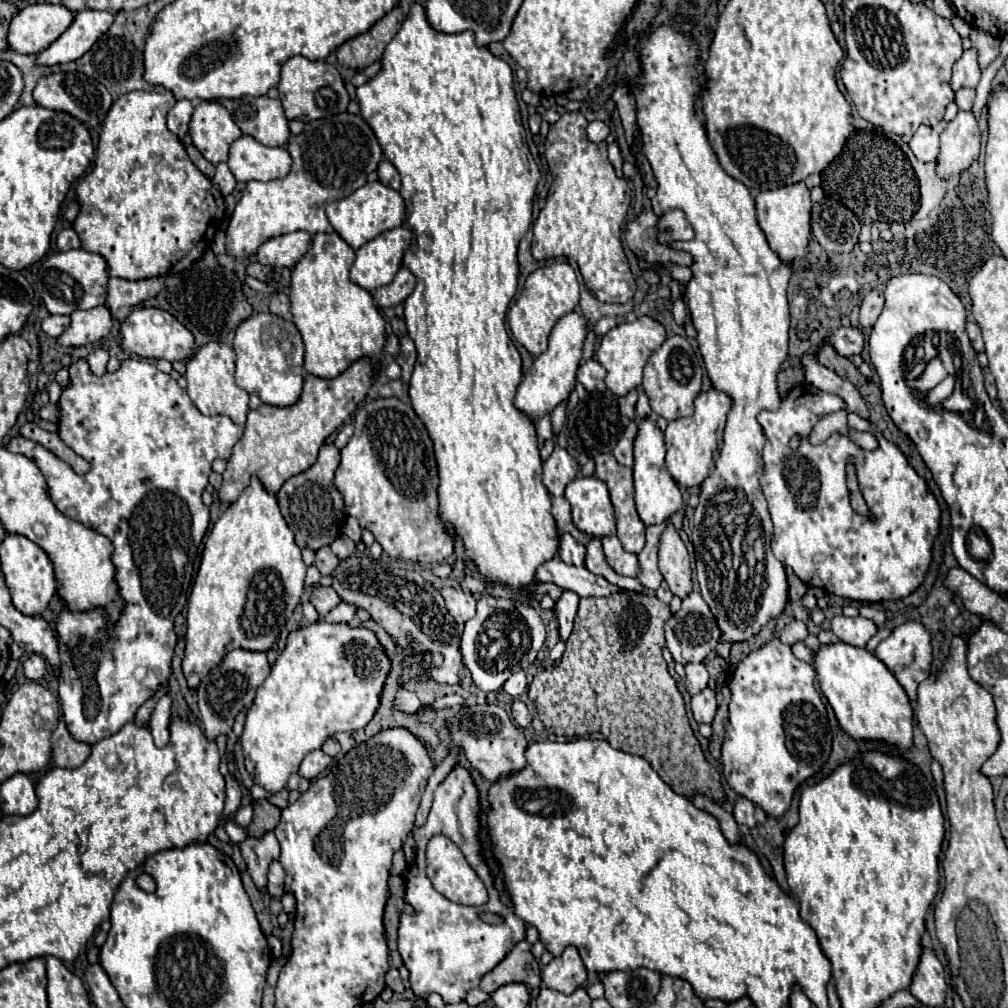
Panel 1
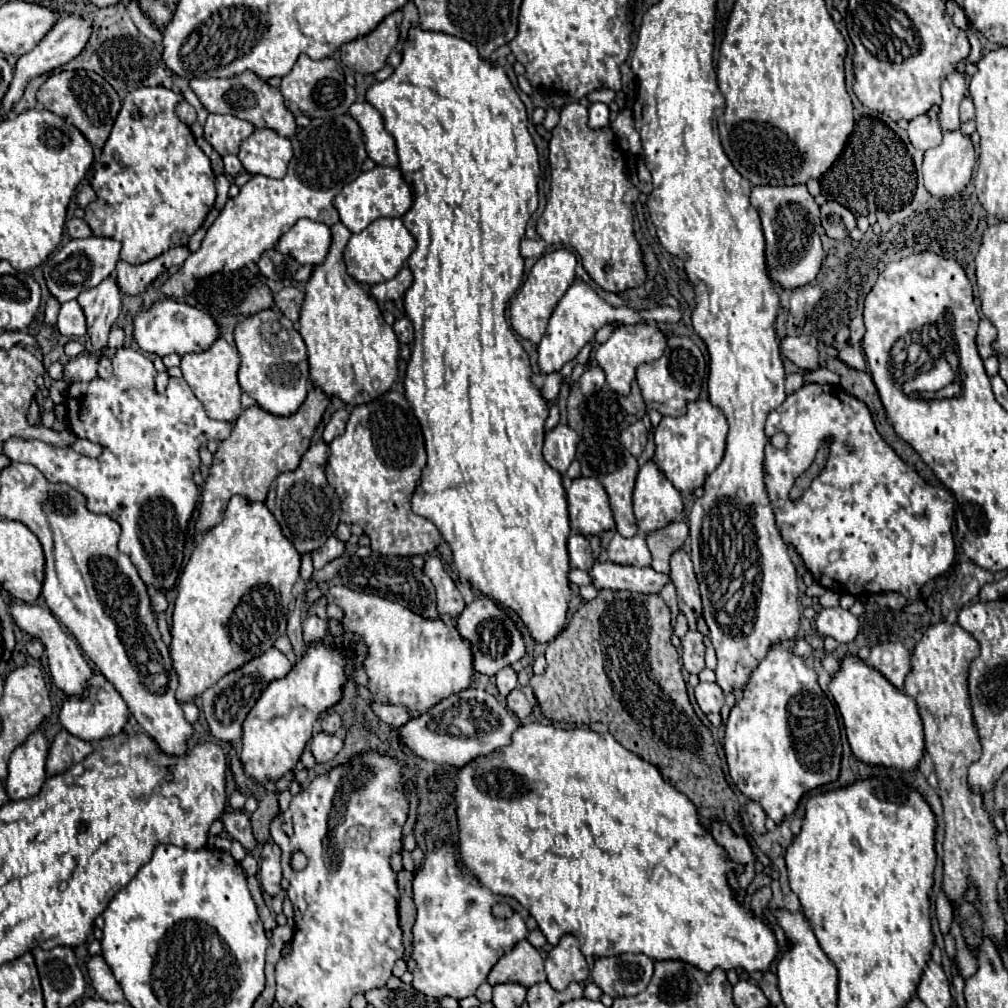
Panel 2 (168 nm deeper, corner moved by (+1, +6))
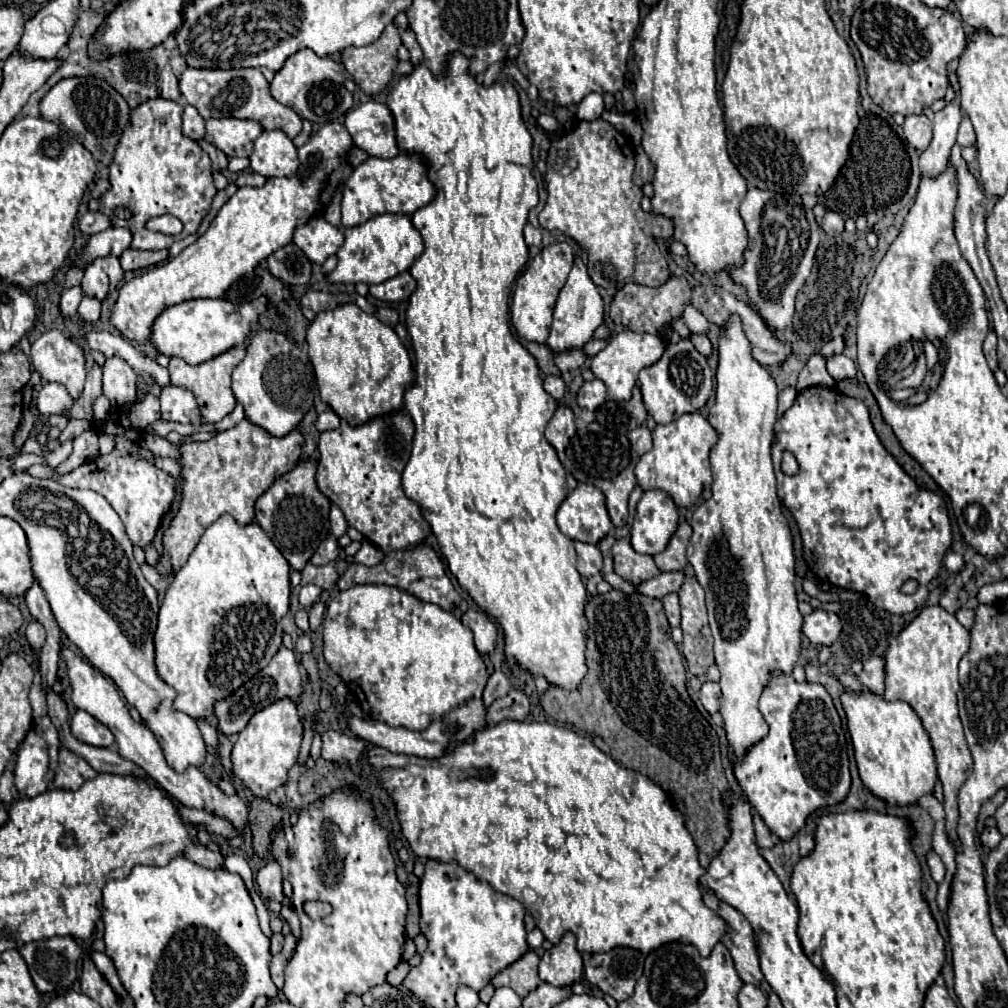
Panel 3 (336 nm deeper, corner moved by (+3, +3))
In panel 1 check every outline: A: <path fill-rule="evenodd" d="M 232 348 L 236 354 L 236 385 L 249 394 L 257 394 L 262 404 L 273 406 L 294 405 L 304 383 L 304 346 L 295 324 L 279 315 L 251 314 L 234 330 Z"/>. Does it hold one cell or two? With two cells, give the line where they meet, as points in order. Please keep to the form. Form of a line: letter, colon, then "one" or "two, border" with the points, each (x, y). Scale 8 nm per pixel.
A: one

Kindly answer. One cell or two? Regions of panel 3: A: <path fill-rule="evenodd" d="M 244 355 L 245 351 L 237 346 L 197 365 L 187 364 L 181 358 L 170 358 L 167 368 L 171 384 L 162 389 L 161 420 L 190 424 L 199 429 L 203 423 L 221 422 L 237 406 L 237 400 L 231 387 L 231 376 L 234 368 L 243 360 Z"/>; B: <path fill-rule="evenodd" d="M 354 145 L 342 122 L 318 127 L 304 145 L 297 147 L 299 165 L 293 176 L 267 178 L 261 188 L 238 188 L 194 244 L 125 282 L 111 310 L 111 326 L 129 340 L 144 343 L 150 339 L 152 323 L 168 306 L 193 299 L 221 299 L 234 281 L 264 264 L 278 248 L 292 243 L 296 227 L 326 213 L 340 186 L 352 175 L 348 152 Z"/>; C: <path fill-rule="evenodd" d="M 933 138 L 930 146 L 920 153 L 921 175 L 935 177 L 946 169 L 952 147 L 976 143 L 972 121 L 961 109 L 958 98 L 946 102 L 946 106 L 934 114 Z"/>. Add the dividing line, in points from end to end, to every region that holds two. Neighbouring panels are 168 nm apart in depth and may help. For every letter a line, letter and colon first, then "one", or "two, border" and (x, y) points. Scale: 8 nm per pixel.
A: two, border (171, 384), (175, 383), (187, 387), (191, 391), (199, 406), (203, 422)
B: one
C: two, border (964, 114), (959, 121), (956, 133), (957, 143)

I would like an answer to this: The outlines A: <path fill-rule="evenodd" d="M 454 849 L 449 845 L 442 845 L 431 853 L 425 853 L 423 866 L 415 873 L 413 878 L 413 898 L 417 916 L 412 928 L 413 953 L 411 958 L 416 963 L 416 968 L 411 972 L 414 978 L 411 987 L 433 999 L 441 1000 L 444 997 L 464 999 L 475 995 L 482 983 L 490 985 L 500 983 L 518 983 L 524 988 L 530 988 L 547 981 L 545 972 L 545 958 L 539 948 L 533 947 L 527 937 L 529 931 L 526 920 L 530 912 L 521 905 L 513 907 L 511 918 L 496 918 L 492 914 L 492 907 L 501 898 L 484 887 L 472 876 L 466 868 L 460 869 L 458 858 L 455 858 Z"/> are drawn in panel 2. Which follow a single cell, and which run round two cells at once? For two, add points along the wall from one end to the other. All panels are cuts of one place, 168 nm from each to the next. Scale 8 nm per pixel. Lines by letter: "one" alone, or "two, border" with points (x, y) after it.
A: two, border (526, 939), (520, 940), (491, 967), (487, 974), (487, 981)

